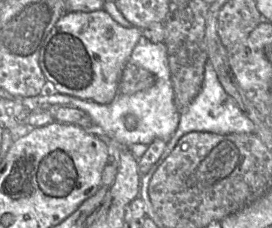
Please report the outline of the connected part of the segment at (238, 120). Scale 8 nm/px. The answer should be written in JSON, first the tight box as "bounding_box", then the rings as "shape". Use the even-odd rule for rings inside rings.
{"bounding_box":[140,60,254,203],"shape":[[[208,60],[205,64],[204,80],[201,91],[192,103],[181,112],[180,122],[172,138],[168,141],[166,148],[158,161],[152,165],[150,170],[141,176],[140,197],[146,203],[152,203],[149,197],[149,184],[159,166],[172,153],[179,140],[190,132],[209,132],[215,134],[234,134],[254,132],[253,122],[243,113],[236,101],[226,93],[220,83],[212,63]]]}

